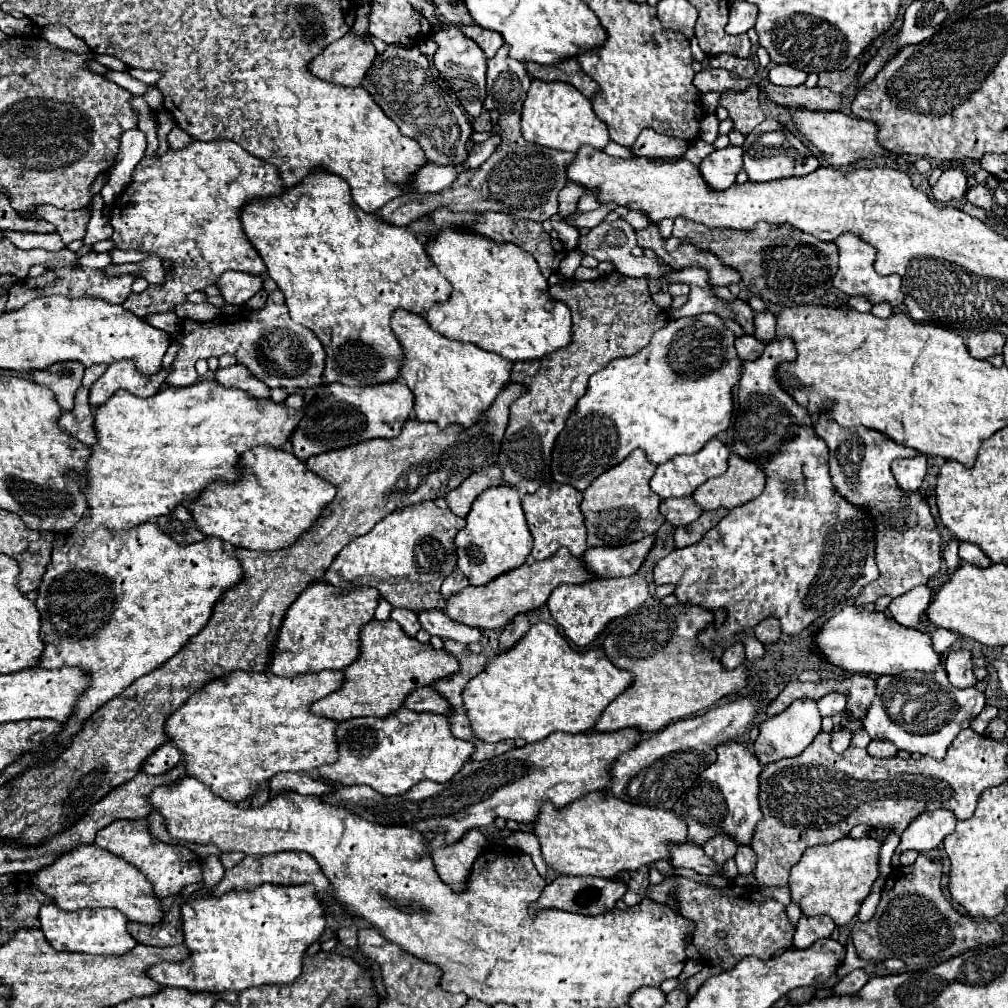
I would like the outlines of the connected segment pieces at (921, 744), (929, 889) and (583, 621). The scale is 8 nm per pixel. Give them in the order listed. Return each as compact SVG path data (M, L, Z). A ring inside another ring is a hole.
M941 664L931 672L881 676L877 678L877 694L871 700L871 706L863 718L863 728L869 732L873 740L889 740L899 750L919 752L935 760L943 760L955 736L961 730L969 728L971 720L985 706L983 692L979 692L977 688L967 690L955 690L955 686L947 682Z
M919 854L911 866L897 866L881 892L881 902L869 922L855 922L851 936L857 956L863 960L901 958L907 966L937 966L977 946L995 942L1003 936L1001 924L977 922L961 914L941 890L943 864Z
M635 574L629 578L599 578L577 586L557 586L547 602L553 620L565 630L565 634L579 646L587 648L611 620L625 616L629 610L641 606L647 600L647 582Z

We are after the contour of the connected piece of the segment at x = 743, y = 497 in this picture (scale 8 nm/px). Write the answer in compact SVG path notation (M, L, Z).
M731 452L729 470L723 476L711 478L709 482L701 484L693 492L693 498L703 510L731 510L759 496L763 492L763 486L765 472L755 462Z

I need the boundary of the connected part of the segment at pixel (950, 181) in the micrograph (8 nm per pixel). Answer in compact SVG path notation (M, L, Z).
M949 168L941 174L941 178L937 180L937 184L931 190L933 190L933 198L937 202L959 200L967 192L967 176L961 170Z

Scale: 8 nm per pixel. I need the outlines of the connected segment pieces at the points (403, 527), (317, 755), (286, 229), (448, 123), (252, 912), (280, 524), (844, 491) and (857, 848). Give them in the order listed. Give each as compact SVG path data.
M421 502L419 506L397 510L383 518L383 522L379 522L367 536L349 542L325 572L325 580L335 588L346 585L343 582L357 587L374 587L391 606L403 606L413 612L419 608L439 608L441 584L457 568L453 540L465 524L465 518L439 508L435 502Z
M237 670L197 690L169 720L167 734L171 742L185 754L187 774L207 784L215 794L229 802L253 798L279 772L311 772L323 764L337 762L337 722L311 712L311 704L337 692L345 682L341 670L323 670L299 678L281 678L275 674L251 674Z
M315 170L311 172L299 188L289 188L283 192L283 196L279 198L261 198L259 202L249 202L243 212L241 212L241 222L243 222L243 230L249 236L251 244L255 246L255 250L261 254L265 266L267 266L267 274L277 282L277 288L283 290L285 294L285 302L291 314L291 320L297 324L307 326L309 330L313 330L317 334L317 338L323 342L323 348L327 350L327 358L325 358L325 372L323 372L323 382L331 384L331 382L339 382L345 386L377 386L377 384L385 384L385 382L393 382L399 380L401 376L401 364L405 360L403 354L403 346L399 344L399 340L395 338L395 332L391 330L391 316L397 308L403 308L407 312L425 316L427 310L437 304L443 302L451 296L451 284L445 282L441 284L441 274L437 270L437 266L429 260L427 256L427 248L425 244L409 230L409 228L397 228L397 226L387 226L385 222L379 222L379 218L375 218L375 214L367 214L363 210L359 210L359 206L353 204L349 186L343 178L335 176L335 174L327 174L325 170Z
M389 44L385 52L375 56L361 86L373 96L379 108L399 126L403 136L409 136L421 144L429 162L447 164L467 160L465 144L473 132L469 118L463 108L441 90L441 86L431 74L429 60L419 52L417 46Z
M267 884L267 886L259 886L255 890L245 890L245 892L227 892L221 898L195 898L189 900L181 906L181 914L183 914L183 932L185 932L185 946L191 950L191 956L185 958L183 962L159 962L157 966L153 966L153 970L149 970L147 974L151 978L155 978L155 982L163 984L163 986L171 986L171 988L185 988L191 992L243 992L247 988L253 986L261 986L261 984L291 984L303 968L303 958L307 954L307 948L319 940L319 936L325 930L325 910L321 906L321 900L317 898L317 890L313 884L301 884L301 886L275 886L275 884Z
M257 446L255 450L249 450L243 454L243 462L239 464L239 470L243 472L243 478L239 482L215 482L215 486L209 486L203 492L203 498L199 502L191 502L191 514L197 522L197 528L203 536L213 536L223 542L229 542L235 548L247 548L247 550L261 550L261 552L275 552L285 550L293 546L303 532L307 532L321 512L335 500L335 486L319 478L315 472L311 472L305 462L301 462L297 456L285 450L271 450L265 446Z
M827 402L823 404L823 410L819 414L819 420L815 424L815 434L819 438L823 438L829 446L829 474L833 480L835 490L853 506L863 508L865 512L869 512L871 520L873 520L873 528L875 528L875 562L879 566L881 576L867 584L859 598L855 600L855 604L869 604L875 602L881 596L903 596L905 592L909 592L911 588L919 586L919 584L927 584L929 578L933 574L939 572L941 568L941 560L943 560L943 542L941 542L941 532L935 526L935 518L931 516L929 504L927 502L907 502L909 492L899 490L897 480L891 474L891 462L899 456L917 456L917 450L911 450L907 446L899 446L895 442L891 442L889 438L883 438L883 434L875 432L875 430L867 430L865 426L853 426L853 428L843 428L839 426L835 420L827 420Z
M865 836L865 838L841 838L839 842L819 844L805 850L803 858L791 868L791 898L797 902L807 916L827 914L835 920L837 926L849 924L863 900L869 896L873 882L879 876L879 850L881 842Z

